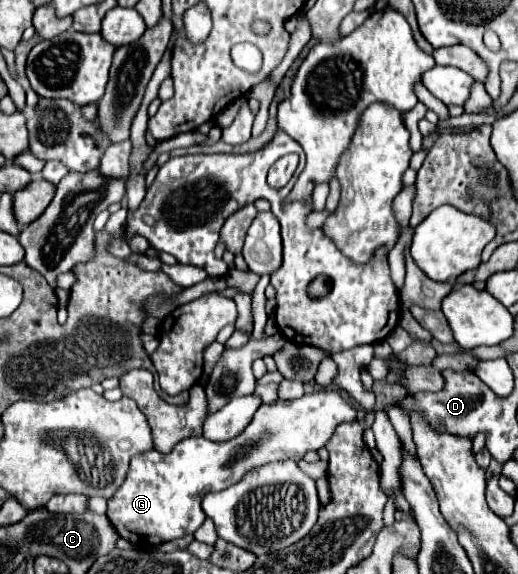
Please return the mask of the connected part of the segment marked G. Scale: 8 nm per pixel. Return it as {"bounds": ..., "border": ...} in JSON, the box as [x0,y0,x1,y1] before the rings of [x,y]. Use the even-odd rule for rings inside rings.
{"bounds":[107,391,355,545],"border":[[[337,391],[305,393],[293,401],[263,403],[245,431],[233,441],[215,443],[205,437],[193,437],[181,441],[169,455],[155,449],[145,451],[133,457],[125,483],[107,501],[107,517],[119,537],[133,545],[161,545],[195,533],[207,517],[201,509],[201,499],[207,493],[235,485],[257,465],[281,459],[299,461],[307,451],[319,451],[327,445],[335,427],[353,421],[355,415],[355,405]]]}

